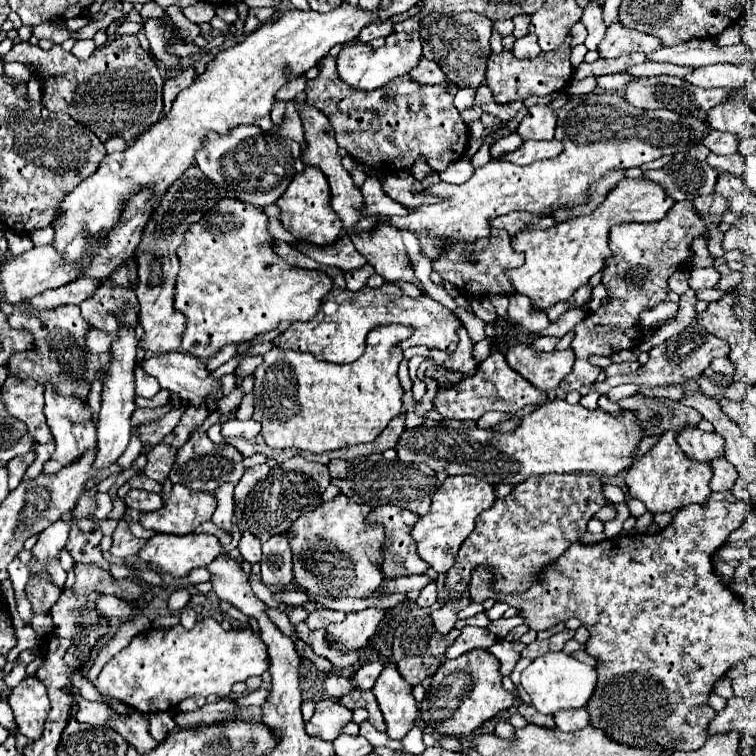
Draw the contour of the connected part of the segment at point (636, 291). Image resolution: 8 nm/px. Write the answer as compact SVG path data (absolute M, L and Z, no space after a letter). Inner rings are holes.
M690 200L684 202L676 202L672 206L672 210L668 212L668 216L660 222L648 222L648 224L620 224L614 226L610 230L610 248L614 252L612 258L608 258L608 266L604 266L602 270L602 284L606 286L608 292L608 304L598 308L596 312L590 312L580 324L576 324L574 328L574 342L572 342L572 350L574 350L576 359L571 372L560 383L560 387L569 393L578 390L582 386L592 384L600 373L600 368L593 366L589 362L590 354L600 354L600 356L612 356L614 352L620 350L634 350L634 346L640 342L640 330L638 330L638 322L640 322L640 314L644 310L652 310L654 306L658 306L660 302L668 300L668 280L670 276L684 264L693 255L690 246L694 237L707 232L709 242L711 244L711 254L715 257L722 257L725 253L722 248L722 240L724 234L720 231L717 224L707 224L696 212L694 204Z

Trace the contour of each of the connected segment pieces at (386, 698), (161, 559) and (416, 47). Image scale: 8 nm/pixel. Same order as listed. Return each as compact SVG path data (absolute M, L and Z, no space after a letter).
M394 662L386 664L386 668L378 676L372 692L384 714L384 720L388 726L386 734L390 738L402 740L406 736L406 732L414 726L414 720L418 714L418 704L412 696L412 686L408 686L408 682L404 682L404 678L396 670Z
M154 534L146 544L140 548L138 556L148 562L156 572L170 574L176 578L186 576L194 568L208 566L218 554L222 552L222 544L212 534L186 534L186 536L174 536L174 534Z
M394 32L386 38L386 46L372 50L368 44L356 44L356 46L344 46L342 52L336 58L336 70L342 82L346 82L352 88L360 90L376 90L384 86L386 82L394 80L396 76L404 76L410 68L418 64L422 56L422 40L418 32Z

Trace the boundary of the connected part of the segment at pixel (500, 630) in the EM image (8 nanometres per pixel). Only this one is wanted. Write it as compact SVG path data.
M520 615L511 618L500 618L490 623L487 629L494 633L497 637L504 638L513 628L524 623L524 619Z

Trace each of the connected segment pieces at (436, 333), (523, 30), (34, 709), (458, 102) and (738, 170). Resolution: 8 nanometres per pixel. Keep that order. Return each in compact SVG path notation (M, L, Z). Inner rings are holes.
M388 282L380 288L364 286L358 292L334 288L328 296L324 296L322 308L312 322L296 322L286 332L276 336L272 340L272 344L274 344L274 348L280 348L280 350L310 352L318 360L346 364L346 362L354 362L362 356L364 346L366 346L366 336L376 326L384 326L384 324L404 324L414 330L414 334L408 340L398 342L398 346L402 350L408 346L414 346L414 344L424 344L428 348L454 352L454 348L458 344L456 328L460 326L460 320L448 308L444 308L440 302L432 300L428 294L410 298L402 292L400 286L388 284ZM324 304L330 304L328 312L324 310Z
M514 16L512 18L514 22L514 38L520 38L520 36L526 36L528 34L528 22L530 22L530 16Z
M36 676L26 678L12 690L8 704L12 706L18 730L30 740L38 740L50 710L46 686Z
M462 88L458 90L458 94L454 96L454 106L462 112L474 106L474 90L472 88Z
M740 152L728 154L728 156L718 156L718 154L710 154L708 156L708 164L718 168L720 172L730 172L734 176L740 176L744 172L744 156Z

